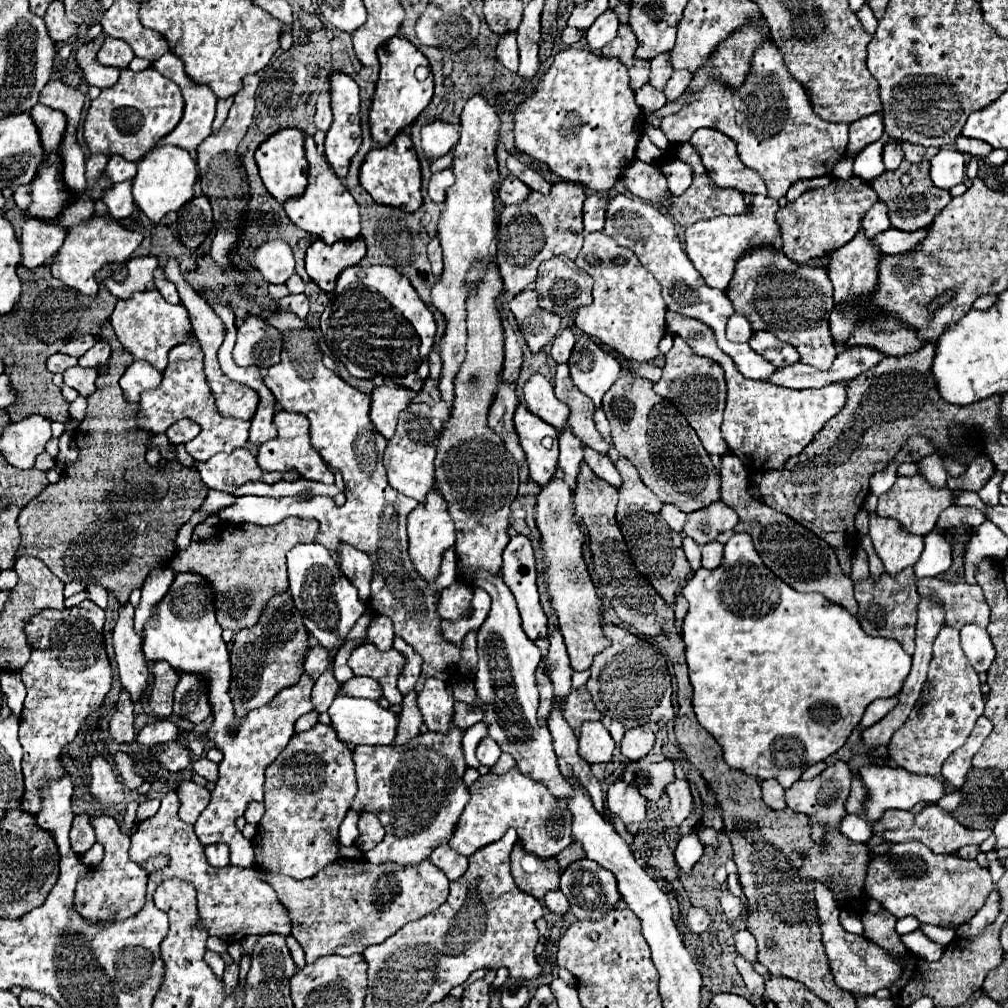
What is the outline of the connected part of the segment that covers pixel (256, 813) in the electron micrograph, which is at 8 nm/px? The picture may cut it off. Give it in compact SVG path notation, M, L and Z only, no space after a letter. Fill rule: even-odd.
M251 801L247 811L245 811L245 819L247 819L247 823L255 823L257 825L261 821L263 813L265 813L265 805L261 801Z

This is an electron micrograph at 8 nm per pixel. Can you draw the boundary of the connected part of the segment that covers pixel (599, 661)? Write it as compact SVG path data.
M603 625L603 633L611 639L611 645L595 657L587 681L595 707L603 715L619 721L625 729L647 725L651 721L671 721L675 717L671 703L671 677L659 649L619 625Z

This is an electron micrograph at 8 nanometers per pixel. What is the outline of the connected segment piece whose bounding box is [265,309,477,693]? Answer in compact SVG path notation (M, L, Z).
M279 309L267 317L267 323L281 331L283 351L281 361L269 367L265 385L285 411L303 413L309 419L311 447L319 451L327 465L341 469L345 481L347 503L339 507L337 513L313 513L309 499L305 503L297 503L295 515L319 521L321 529L315 541L327 549L337 549L339 543L351 543L369 557L375 557L369 607L373 613L391 617L395 635L405 639L413 651L421 655L423 669L415 687L417 693L423 689L423 683L429 677L447 681L449 685L471 681L477 671L477 631L469 631L463 637L463 643L455 645L441 635L441 617L437 613L441 591L455 583L455 549L449 547L443 553L441 571L433 583L425 581L415 571L407 551L407 515L411 509L415 509L417 501L399 495L399 491L387 483L383 467L387 439L383 439L383 435L377 433L369 421L369 395L363 395L355 387L347 385L337 373L323 365L323 353L319 351L315 335L311 335L307 323L293 311Z

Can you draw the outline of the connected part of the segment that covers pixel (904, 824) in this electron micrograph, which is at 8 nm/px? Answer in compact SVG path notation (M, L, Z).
M923 807L921 813L911 813L911 811L903 811L903 809L887 809L883 813L883 817L879 821L875 821L873 835L881 837L883 841L897 841L897 843L917 839L923 845L927 845L933 853L955 853L963 845L983 843L991 835L991 829L971 831L971 829L965 829L961 823L957 823L949 813L943 813L939 807Z

